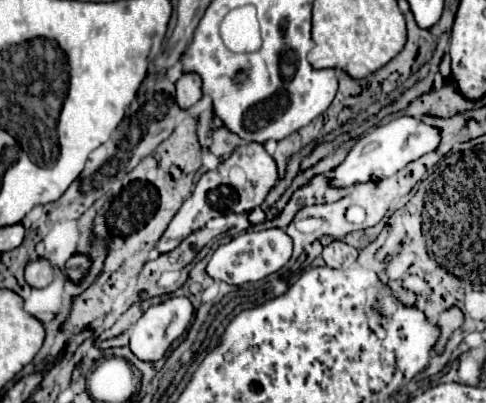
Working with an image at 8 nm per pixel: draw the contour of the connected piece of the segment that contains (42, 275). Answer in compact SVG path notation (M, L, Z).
M36 258L26 264L26 282L32 288L46 288L54 280L52 266L46 258Z

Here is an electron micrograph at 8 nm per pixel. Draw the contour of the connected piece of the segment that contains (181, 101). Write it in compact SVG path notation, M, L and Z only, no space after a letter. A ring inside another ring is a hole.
M184 72L176 82L176 102L180 108L192 108L202 96L202 78L196 72Z

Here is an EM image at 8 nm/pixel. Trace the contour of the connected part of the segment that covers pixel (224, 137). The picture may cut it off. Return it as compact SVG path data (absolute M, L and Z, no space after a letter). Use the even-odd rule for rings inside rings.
M220 128L220 130L214 132L214 140L210 144L210 152L214 156L218 156L218 158L226 158L240 146L240 142L242 140L240 140L238 134L230 132L228 128Z

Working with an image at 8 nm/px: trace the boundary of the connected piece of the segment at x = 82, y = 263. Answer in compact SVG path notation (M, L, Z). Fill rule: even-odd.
M72 254L66 262L66 276L74 284L80 284L84 280L84 276L88 274L90 266L92 266L92 260L86 254Z

